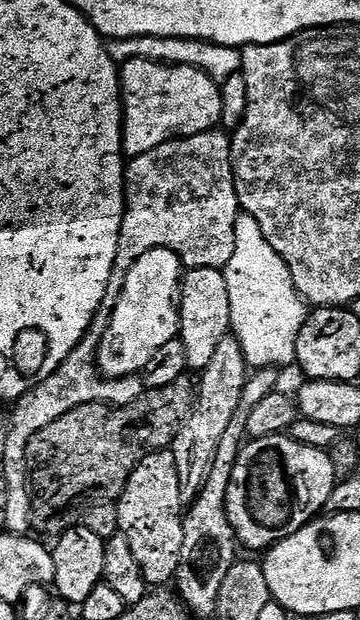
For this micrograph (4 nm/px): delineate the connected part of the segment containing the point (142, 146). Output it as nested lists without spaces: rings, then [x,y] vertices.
[[[129,57],[127,61],[122,66],[122,90],[130,103],[130,122],[136,125],[136,130],[125,133],[125,151],[132,153],[133,150],[133,155],[139,156],[171,138],[186,138],[221,125],[224,98],[209,71],[199,66],[151,62],[148,58]]]

